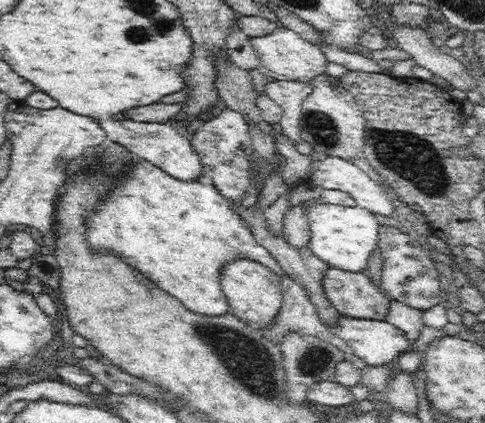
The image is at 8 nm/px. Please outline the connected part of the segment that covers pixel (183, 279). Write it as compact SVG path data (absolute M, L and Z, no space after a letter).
M133 159L132 172L128 178L118 182L114 194L100 204L96 216L88 220L88 242L98 248L114 250L124 256L128 264L146 274L154 284L158 284L168 294L176 296L190 312L206 316L222 316L230 312L229 302L223 293L220 278L222 266L236 258L249 258L260 262L278 276L284 274L282 267L272 255L260 246L241 216L234 211L228 199L219 194L208 178L198 178L194 182L180 182L143 159Z

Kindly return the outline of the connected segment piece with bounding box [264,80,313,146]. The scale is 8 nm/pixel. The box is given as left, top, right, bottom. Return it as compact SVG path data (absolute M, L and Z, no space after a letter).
M295 80L267 81L264 93L274 102L278 103L283 110L279 120L283 128L283 135L296 146L301 140L301 106L304 100L312 92L313 82L296 82Z

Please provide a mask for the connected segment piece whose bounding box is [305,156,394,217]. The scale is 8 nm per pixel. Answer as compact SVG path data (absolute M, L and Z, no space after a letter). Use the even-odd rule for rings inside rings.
M326 156L324 160L312 161L311 167L312 172L308 174L305 182L323 186L325 189L347 192L359 207L374 214L392 217L394 203L390 197L351 161Z

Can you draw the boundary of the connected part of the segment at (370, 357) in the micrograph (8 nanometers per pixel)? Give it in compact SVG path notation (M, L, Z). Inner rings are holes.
M340 316L338 322L334 326L330 326L330 331L346 342L352 352L362 358L369 366L396 363L398 357L408 350L411 343L404 331L384 320L366 320L365 318Z

